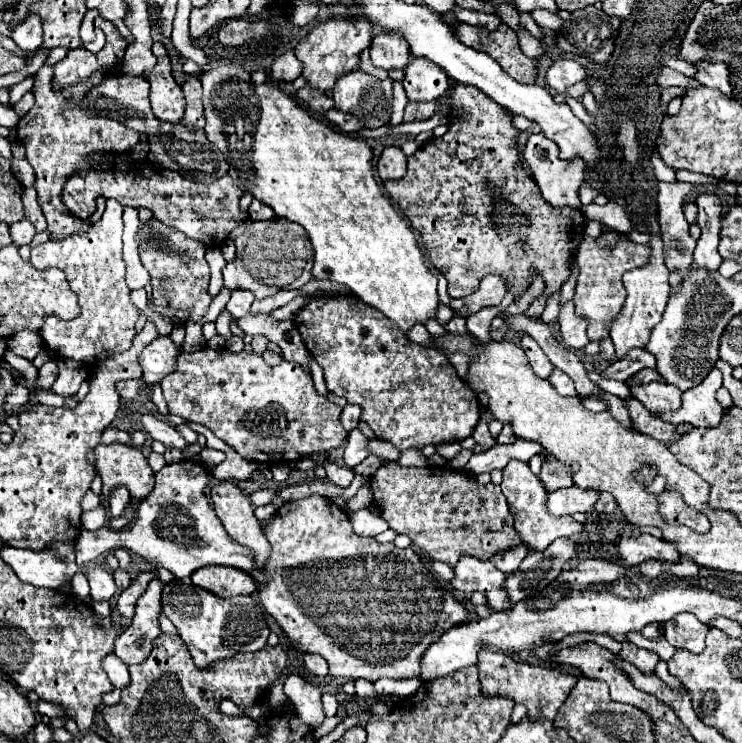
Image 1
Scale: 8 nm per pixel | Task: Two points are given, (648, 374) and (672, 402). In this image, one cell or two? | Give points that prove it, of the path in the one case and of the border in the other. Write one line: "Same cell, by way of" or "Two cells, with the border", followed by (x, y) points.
Two cells, with the border (630, 387), (635, 385), (649, 384), (650, 382), (655, 381), (662, 381)

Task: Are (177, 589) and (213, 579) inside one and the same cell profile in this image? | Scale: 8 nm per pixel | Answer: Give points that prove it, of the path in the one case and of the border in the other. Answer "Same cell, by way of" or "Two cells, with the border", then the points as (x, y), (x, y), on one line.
Two cells, with the border (191, 577), (192, 582), (196, 586), (205, 588), (207, 591), (224, 598), (256, 594)

